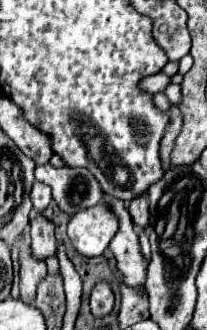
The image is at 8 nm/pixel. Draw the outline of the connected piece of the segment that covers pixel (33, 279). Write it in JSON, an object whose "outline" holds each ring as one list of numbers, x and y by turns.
{"outline":[[28,231,20,239,20,265,22,265,20,267,20,299,24,303,32,303,36,297,36,289,40,281,48,275,48,271,46,271,44,261,32,259]]}

